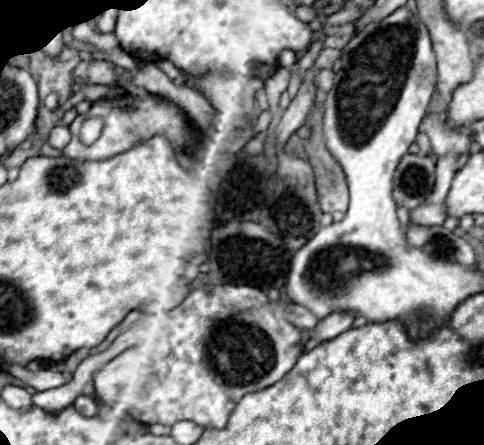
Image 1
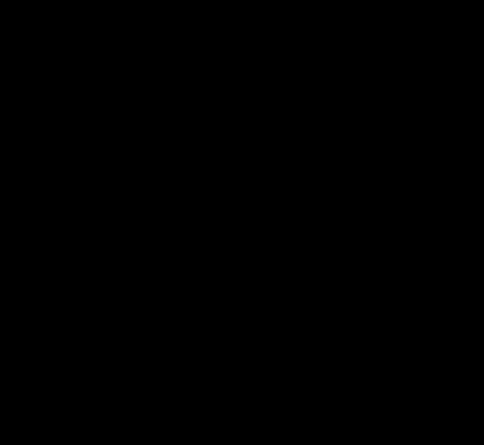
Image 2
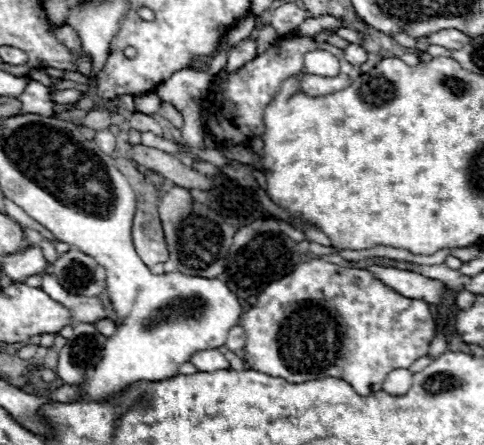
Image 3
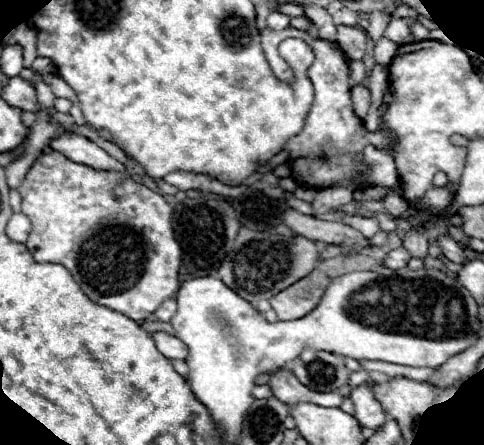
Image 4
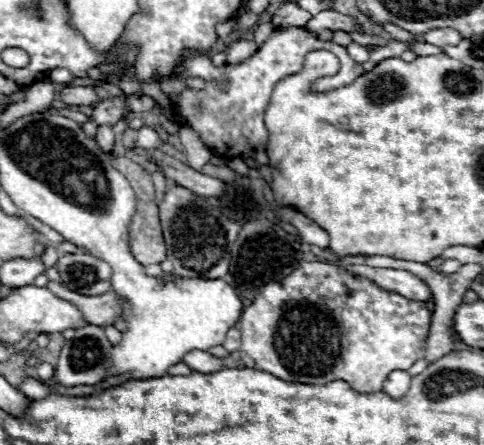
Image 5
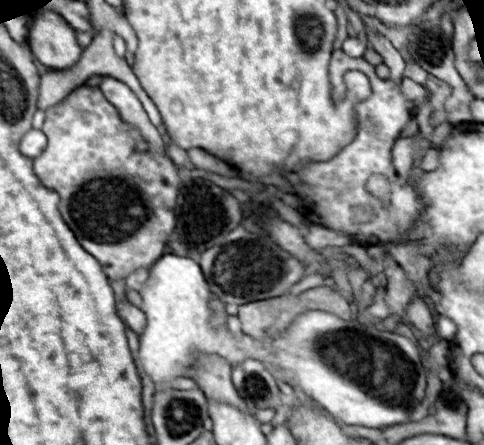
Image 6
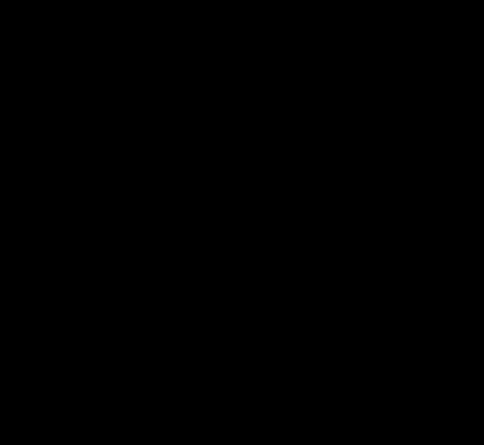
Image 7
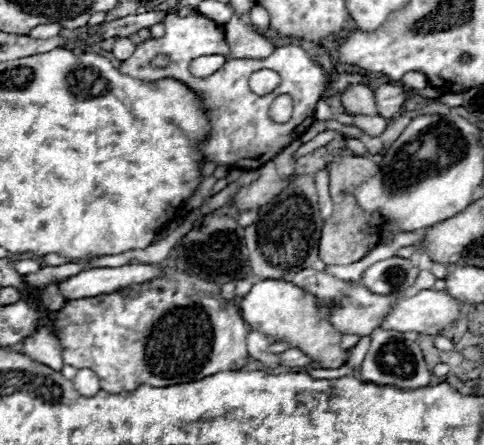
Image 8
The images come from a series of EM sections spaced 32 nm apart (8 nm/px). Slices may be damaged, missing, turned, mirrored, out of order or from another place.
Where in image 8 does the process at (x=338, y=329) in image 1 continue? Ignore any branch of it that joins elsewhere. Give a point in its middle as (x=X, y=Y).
(x=294, y=358)

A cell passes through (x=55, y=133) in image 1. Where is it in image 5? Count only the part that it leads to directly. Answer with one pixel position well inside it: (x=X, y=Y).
(x=357, y=53)

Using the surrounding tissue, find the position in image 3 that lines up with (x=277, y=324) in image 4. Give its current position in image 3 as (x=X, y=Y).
(x=145, y=271)

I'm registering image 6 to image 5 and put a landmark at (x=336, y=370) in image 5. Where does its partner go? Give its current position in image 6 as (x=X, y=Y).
(x=69, y=193)

